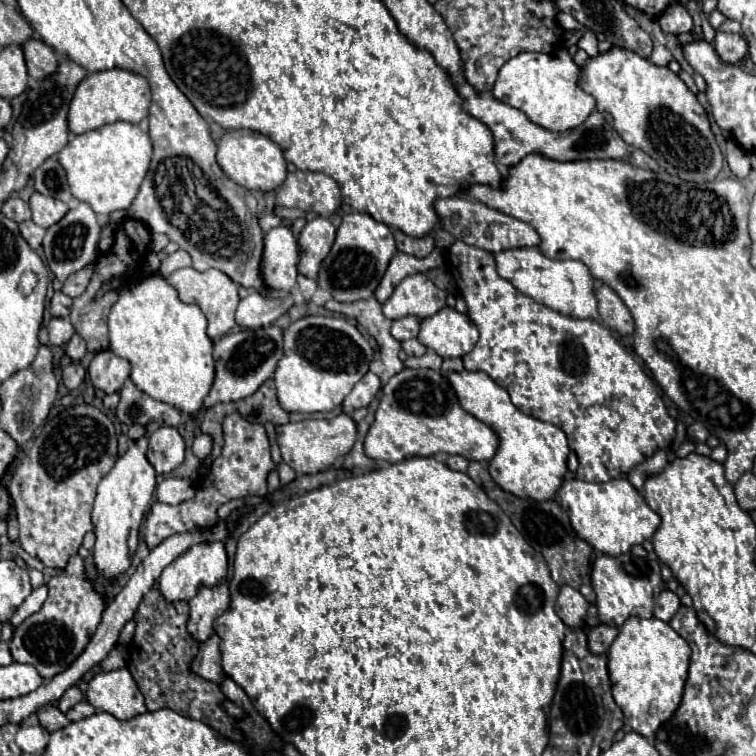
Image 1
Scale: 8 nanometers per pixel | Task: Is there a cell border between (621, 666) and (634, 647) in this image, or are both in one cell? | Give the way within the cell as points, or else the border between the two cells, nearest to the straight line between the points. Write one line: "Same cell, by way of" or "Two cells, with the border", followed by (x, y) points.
Same cell, by way of (624, 659)

